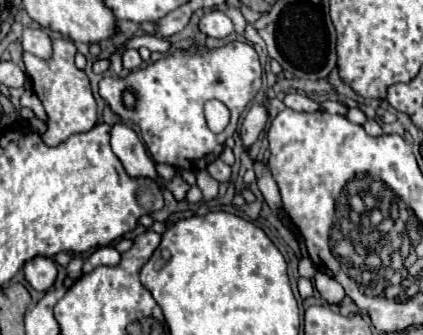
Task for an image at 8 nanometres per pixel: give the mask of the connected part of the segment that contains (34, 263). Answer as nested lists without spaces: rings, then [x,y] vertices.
[[[37,256],[23,266],[23,274],[37,292],[47,292],[57,278],[57,268],[51,258]]]

